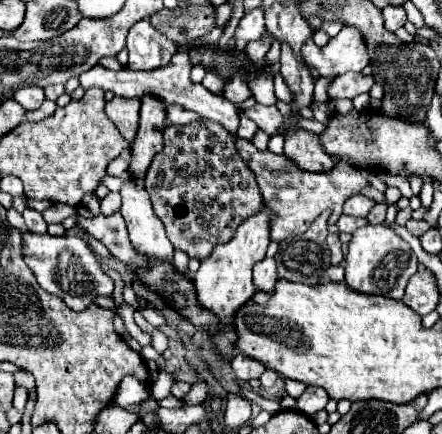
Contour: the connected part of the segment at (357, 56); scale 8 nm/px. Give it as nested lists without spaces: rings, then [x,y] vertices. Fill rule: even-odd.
[[[343,28],[325,48],[313,44],[312,36],[305,42],[303,60],[321,76],[339,76],[345,72],[361,72],[369,64],[363,36],[357,28]]]

